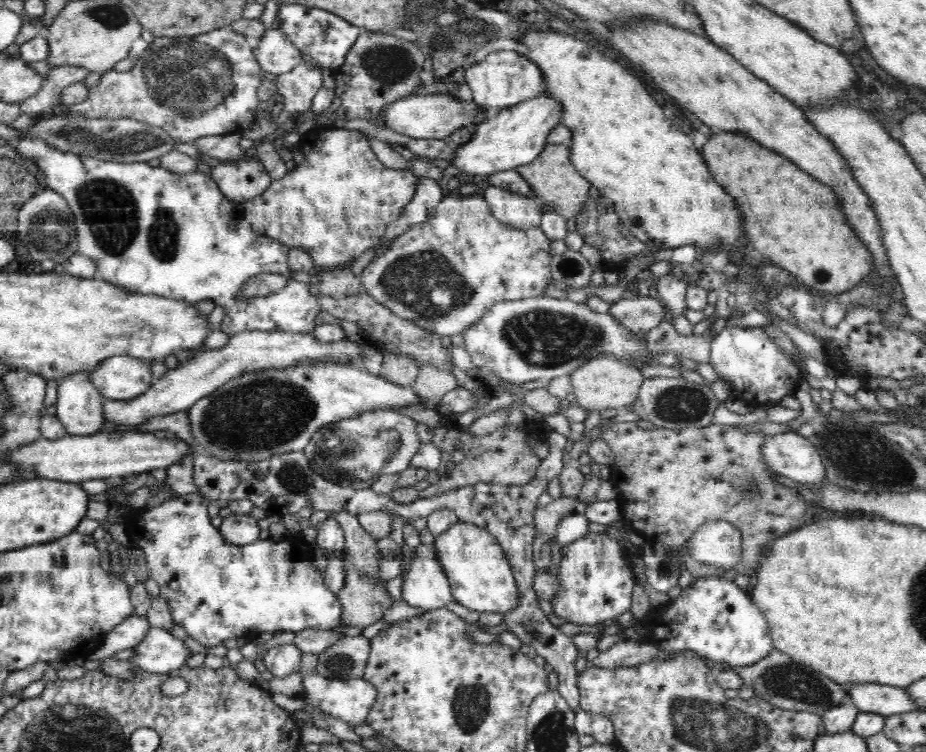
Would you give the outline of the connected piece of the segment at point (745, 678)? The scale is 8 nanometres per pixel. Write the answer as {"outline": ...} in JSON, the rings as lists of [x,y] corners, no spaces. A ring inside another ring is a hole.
{"outline":[[[772,650],[771,654],[752,666],[729,666],[729,663],[717,662],[703,656],[700,656],[700,659],[715,671],[723,669],[738,674],[744,686],[754,689],[754,696],[763,698],[774,706],[784,707],[786,710],[821,715],[826,709],[832,709],[833,706],[847,704],[850,701],[850,688],[847,684],[844,686],[836,684],[824,674],[818,674],[816,670],[810,670],[810,666],[802,666],[800,662],[794,662],[790,656],[778,650]]]}

